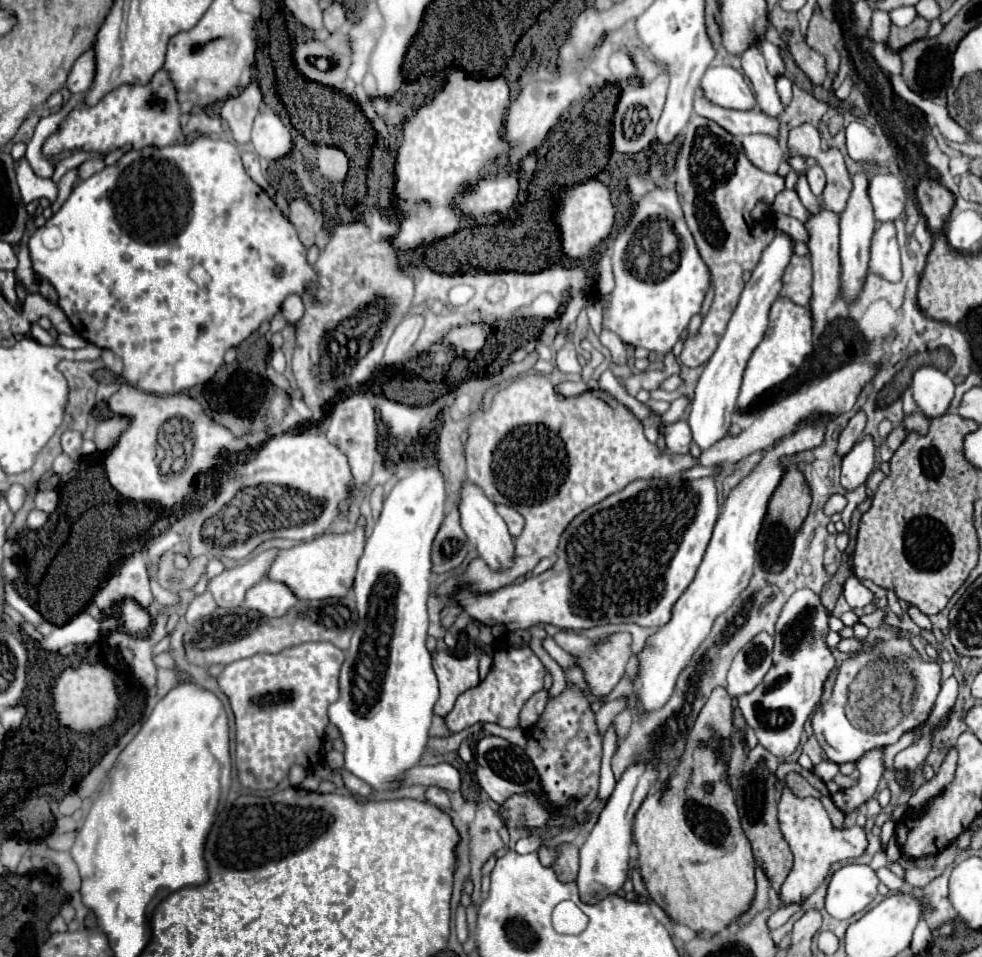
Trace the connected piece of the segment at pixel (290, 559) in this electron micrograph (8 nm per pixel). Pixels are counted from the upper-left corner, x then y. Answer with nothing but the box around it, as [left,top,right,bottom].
[268,528,364,600]

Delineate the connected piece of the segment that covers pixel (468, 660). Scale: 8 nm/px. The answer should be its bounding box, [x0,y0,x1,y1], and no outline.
[432,626,494,716]

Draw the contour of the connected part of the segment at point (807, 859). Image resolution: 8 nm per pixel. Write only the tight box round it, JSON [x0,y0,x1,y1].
[778,786,868,904]

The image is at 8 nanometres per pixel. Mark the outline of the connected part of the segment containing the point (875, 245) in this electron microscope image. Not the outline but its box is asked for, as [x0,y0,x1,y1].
[870,222,902,282]

